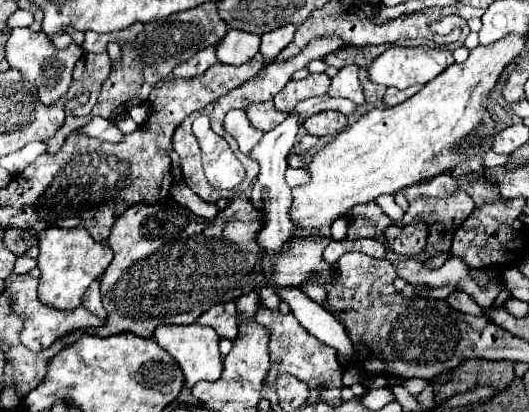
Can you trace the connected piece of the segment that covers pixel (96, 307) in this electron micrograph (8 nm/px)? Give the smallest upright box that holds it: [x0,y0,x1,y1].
[82,281,106,319]

